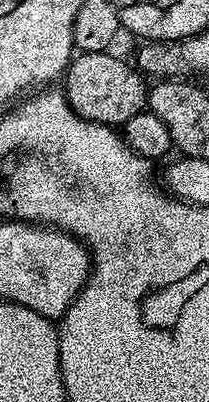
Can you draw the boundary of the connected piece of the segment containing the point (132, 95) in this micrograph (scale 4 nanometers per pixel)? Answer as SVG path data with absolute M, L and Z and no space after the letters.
M110 50L78 52L64 73L64 91L66 100L80 118L97 124L125 126L132 114L140 114L147 107L148 84L133 63L125 64L112 53Z

